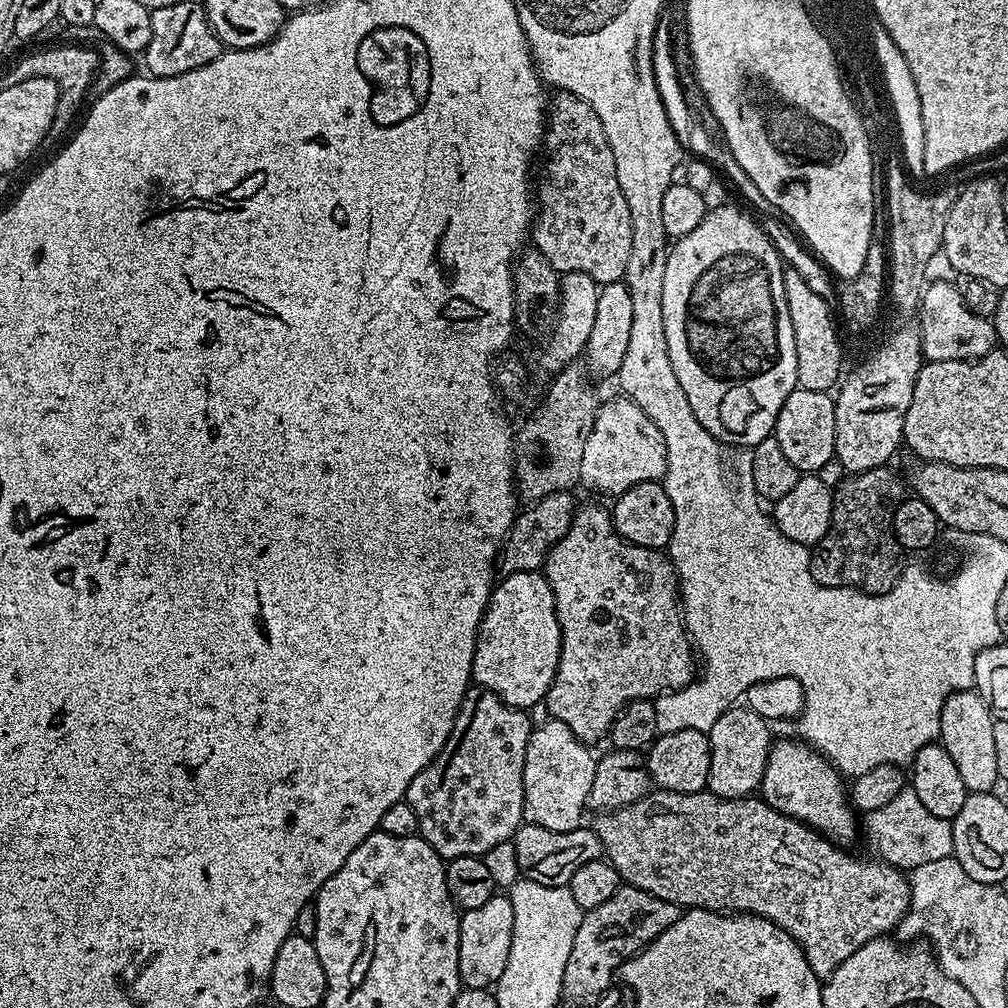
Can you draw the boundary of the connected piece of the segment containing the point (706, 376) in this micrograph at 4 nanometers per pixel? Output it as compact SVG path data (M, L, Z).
M713 207L704 215L702 222L698 222L698 226L694 226L694 230L690 230L690 234L679 237L679 239L671 245L668 261L666 262L666 278L662 278L662 322L666 322L666 350L670 350L670 366L674 366L674 374L677 376L678 383L682 385L682 390L686 394L686 402L690 402L690 410L694 410L694 418L698 418L698 422L702 422L702 426L706 426L708 433L725 446L737 444L740 448L751 450L756 447L758 442L762 442L767 436L773 435L776 427L776 419L782 410L782 406L786 402L786 398L790 398L790 394L798 387L796 382L798 378L798 350L794 350L794 322L790 322L790 306L786 306L786 290L784 289L785 267L785 261L780 261L780 252L772 245L771 238L740 208Z

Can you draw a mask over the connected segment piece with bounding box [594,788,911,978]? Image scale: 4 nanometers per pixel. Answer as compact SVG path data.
M656 788L655 790L649 790L649 792L642 798L638 798L636 802L628 806L622 806L621 808L615 808L612 812L604 812L594 823L594 831L598 834L600 839L600 847L602 849L603 855L606 857L609 864L614 866L614 870L618 870L621 881L629 888L637 888L642 890L646 894L654 894L654 898L662 898L666 902L675 904L681 909L687 910L690 908L708 908L711 912L726 912L729 914L747 914L749 916L761 916L766 918L770 922L777 924L782 930L786 930L791 934L792 939L798 942L798 946L802 951L804 951L804 957L806 962L810 962L810 970L814 970L814 974L821 978L827 978L830 974L834 974L834 970L838 970L838 966L842 962L846 962L846 958L850 958L850 954L854 954L854 950L862 950L862 946L866 946L866 942L871 940L876 940L880 936L888 936L889 933L895 929L896 925L899 923L901 918L907 914L908 903L911 902L911 886L909 884L909 877L905 875L903 871L896 868L892 864L887 864L885 862L877 862L878 864L871 864L868 860L855 860L852 856L847 856L843 852L843 847L837 846L833 841L829 840L827 836L820 835L819 832L814 828L808 827L808 825L803 824L800 820L796 820L793 816L787 816L782 814L778 810L774 810L769 806L769 804L762 798L757 798L755 795L741 796L739 800L731 800L725 796L715 796L714 793L710 791L702 792L675 792L674 790L666 790L665 788Z

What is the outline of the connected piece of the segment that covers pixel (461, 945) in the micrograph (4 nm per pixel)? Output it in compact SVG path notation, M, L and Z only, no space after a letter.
M497 894L483 906L467 909L460 917L458 934L458 970L464 988L491 989L506 970L510 942L514 936L514 906L507 895Z

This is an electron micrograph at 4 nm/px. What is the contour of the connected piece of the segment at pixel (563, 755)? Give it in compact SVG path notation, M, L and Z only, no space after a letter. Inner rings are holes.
M554 719L543 720L535 725L526 742L526 762L522 774L522 786L524 787L524 818L527 823L537 824L546 830L574 830L581 827L580 820L588 808L588 795L590 786L594 782L594 770L597 757L592 756L593 749L584 741L577 738L574 730L566 726L566 722L558 722Z

